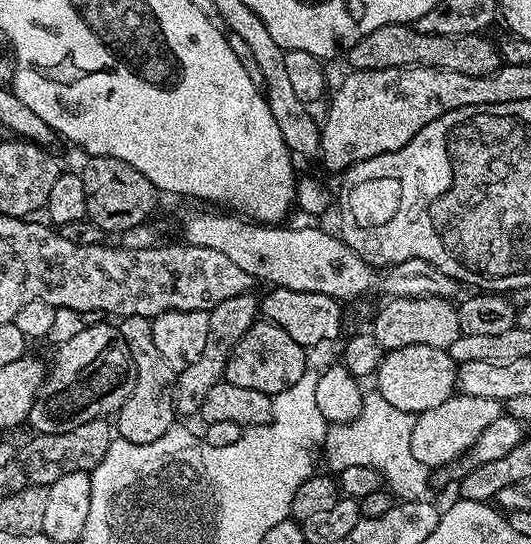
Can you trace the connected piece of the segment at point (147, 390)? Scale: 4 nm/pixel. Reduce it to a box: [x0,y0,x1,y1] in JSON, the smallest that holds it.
[116,316,176,444]

